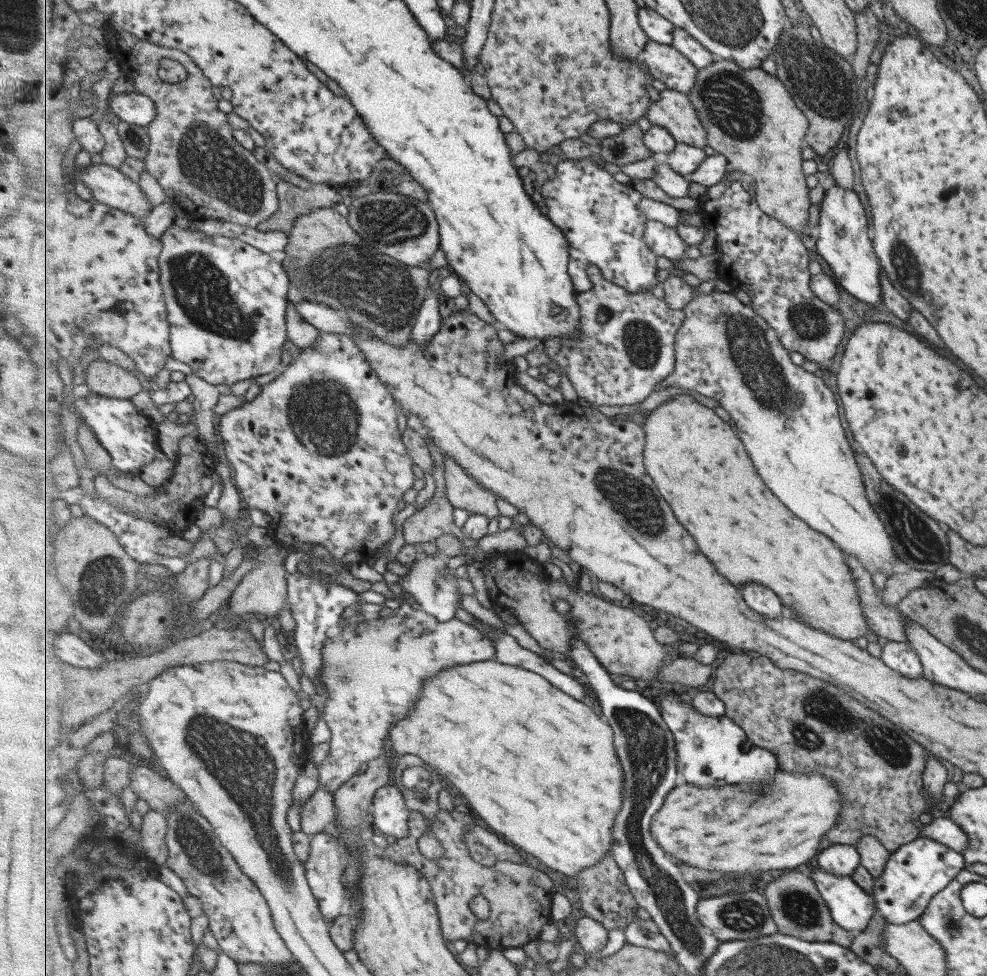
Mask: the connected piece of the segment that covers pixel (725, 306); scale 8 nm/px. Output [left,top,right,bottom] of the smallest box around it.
[657,290,904,578]

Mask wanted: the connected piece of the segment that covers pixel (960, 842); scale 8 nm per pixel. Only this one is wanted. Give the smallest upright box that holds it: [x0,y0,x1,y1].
[919,817,968,854]

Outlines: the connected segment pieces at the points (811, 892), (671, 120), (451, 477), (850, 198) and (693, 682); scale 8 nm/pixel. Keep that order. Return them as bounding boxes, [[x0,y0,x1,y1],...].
[[767,872,857,948],[647,88,709,148],[444,454,498,518],[816,182,881,308],[656,657,713,691]]

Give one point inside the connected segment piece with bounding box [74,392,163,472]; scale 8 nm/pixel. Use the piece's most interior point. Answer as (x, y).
(131, 438)

